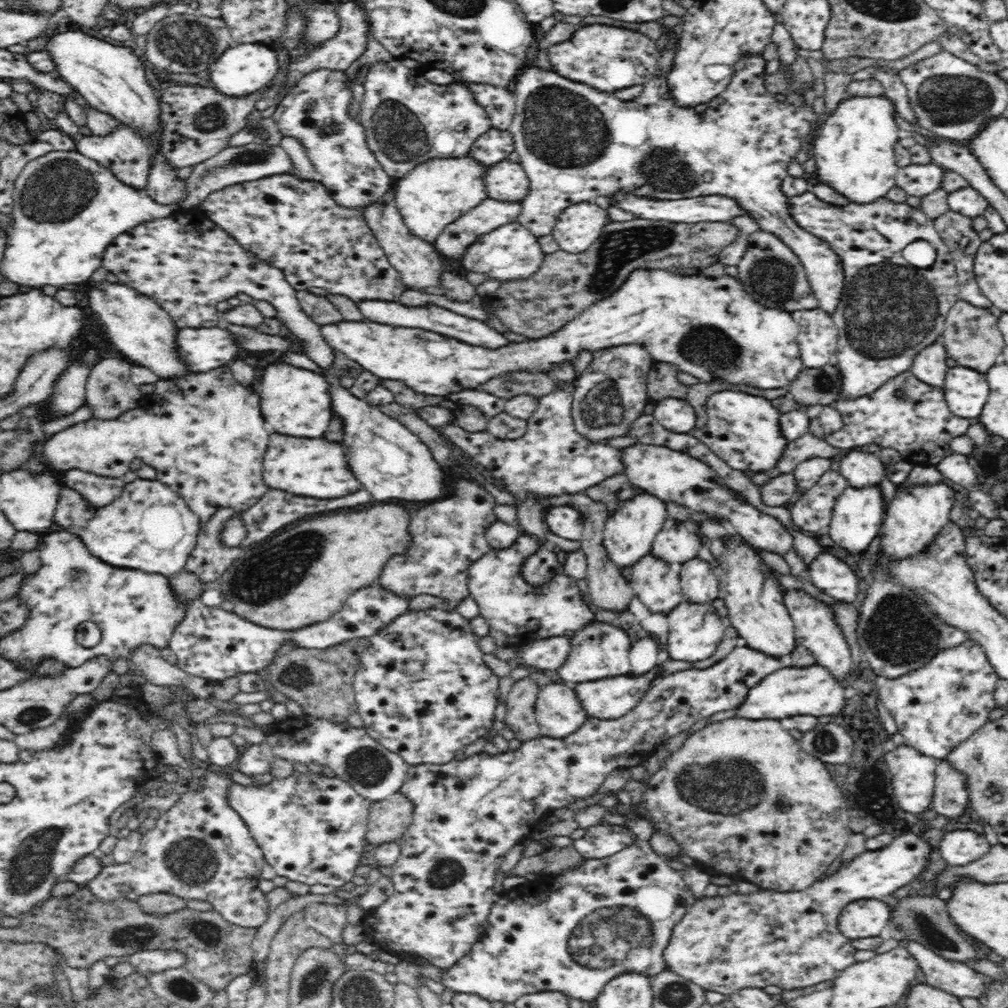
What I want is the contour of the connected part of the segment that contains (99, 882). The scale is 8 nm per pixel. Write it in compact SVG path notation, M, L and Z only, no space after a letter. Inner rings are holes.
M206 771L202 778L192 783L190 790L180 796L176 805L156 819L153 829L141 836L140 848L124 864L115 863L103 870L84 886L102 902L134 900L144 895L168 893L185 899L206 900L213 909L232 924L244 928L258 928L270 914L266 893L257 887L263 866L267 864L262 849L258 847L238 812L228 802L228 788L232 775L219 771Z

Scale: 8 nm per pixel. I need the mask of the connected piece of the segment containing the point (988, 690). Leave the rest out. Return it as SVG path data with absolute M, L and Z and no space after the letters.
M968 639L955 648L942 650L942 653L936 654L918 670L887 679L886 683L878 688L878 696L896 721L898 733L905 738L904 744L938 760L946 758L956 746L968 740L989 722L988 714L991 709L996 708L994 688L998 679L998 673L990 665L984 650L975 640Z

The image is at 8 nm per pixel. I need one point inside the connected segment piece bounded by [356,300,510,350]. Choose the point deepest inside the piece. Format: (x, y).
(430, 317)

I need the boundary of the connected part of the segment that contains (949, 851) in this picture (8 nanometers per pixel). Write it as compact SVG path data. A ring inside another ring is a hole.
M956 830L946 834L940 841L940 854L952 866L964 866L988 852L988 842L970 830Z

